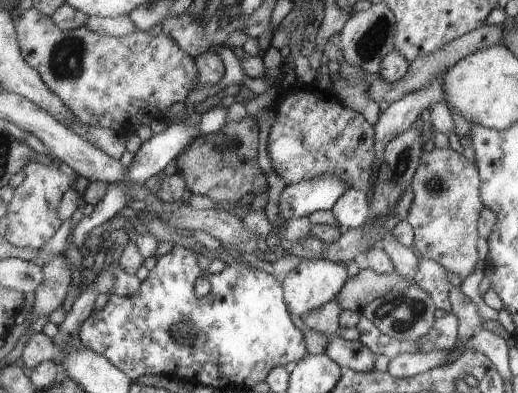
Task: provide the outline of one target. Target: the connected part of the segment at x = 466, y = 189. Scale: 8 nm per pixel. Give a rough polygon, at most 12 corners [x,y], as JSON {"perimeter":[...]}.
{"perimeter":[[423,151],[413,247],[462,280],[479,261],[479,167]]}

